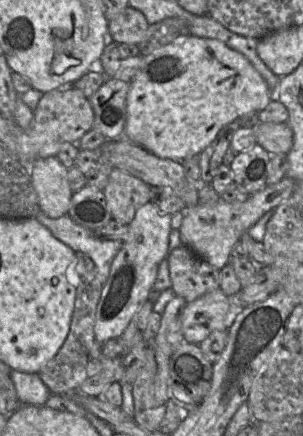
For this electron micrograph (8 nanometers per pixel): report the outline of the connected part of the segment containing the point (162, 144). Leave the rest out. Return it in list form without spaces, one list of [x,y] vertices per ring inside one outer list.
[[[190,34],[178,38],[174,42],[162,46],[153,53],[144,56],[141,68],[130,82],[130,89],[127,96],[127,120],[124,136],[159,158],[182,161],[183,163],[183,160],[200,154],[214,140],[218,131],[223,126],[240,116],[262,111],[272,99],[273,96],[267,83],[243,54],[228,47],[225,43],[217,39],[202,38]]]

